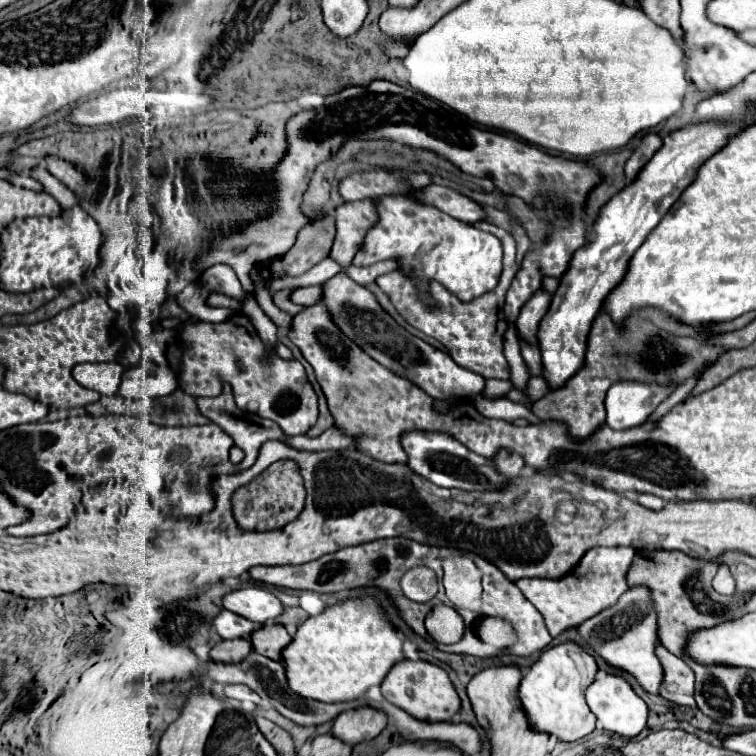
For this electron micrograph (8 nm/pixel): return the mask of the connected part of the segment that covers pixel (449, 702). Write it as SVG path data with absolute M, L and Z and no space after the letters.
M402 659L396 663L382 683L382 695L392 705L422 721L452 721L452 717L460 711L460 697L454 691L448 673L428 661Z

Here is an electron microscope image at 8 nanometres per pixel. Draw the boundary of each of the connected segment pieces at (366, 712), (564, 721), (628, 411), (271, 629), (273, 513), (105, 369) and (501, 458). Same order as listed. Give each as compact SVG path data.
M360 707L354 711L340 713L332 725L332 735L350 747L362 741L372 741L386 727L388 717L376 709Z
M564 641L542 651L540 659L528 669L520 683L520 699L524 711L528 711L532 727L556 735L562 741L578 741L590 735L596 727L596 715L592 715L584 699L584 691L594 681L596 673L598 663L594 653L576 641Z
M618 381L606 395L606 423L612 429L630 429L644 423L656 407L666 401L676 383L644 383L644 381Z
M264 625L260 631L252 633L252 647L270 659L280 661L282 651L292 643L292 637L284 629L284 625Z
M276 461L248 485L239 488L232 496L231 502L234 517L240 527L252 531L268 531L268 529L280 529L292 519L296 519L304 509L304 497L306 491L298 465L294 461Z
M78 363L74 367L74 379L102 395L116 395L122 381L124 367L120 363Z
M505 449L498 452L498 455L494 457L494 463L496 463L496 468L503 475L512 475L516 477L518 471L524 467L524 461L518 457L517 453L510 453Z

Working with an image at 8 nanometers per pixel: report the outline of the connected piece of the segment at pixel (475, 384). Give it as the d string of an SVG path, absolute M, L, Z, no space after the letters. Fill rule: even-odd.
M346 271L324 283L322 303L328 305L328 311L334 313L334 319L344 335L348 335L354 343L368 351L372 359L392 369L396 375L420 385L420 389L424 389L434 399L448 399L454 395L478 395L484 389L486 379L482 375L456 365L448 353L410 335L382 309L376 295L350 279Z

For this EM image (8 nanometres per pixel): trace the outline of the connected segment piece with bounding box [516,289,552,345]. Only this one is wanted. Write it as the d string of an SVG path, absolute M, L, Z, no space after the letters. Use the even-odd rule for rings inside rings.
M538 289L522 307L520 315L518 315L518 321L516 321L516 327L520 331L520 335L534 343L536 345L536 331L538 331L538 323L540 319L546 315L548 307L550 307L550 301L552 301L552 295L546 291L546 289Z

